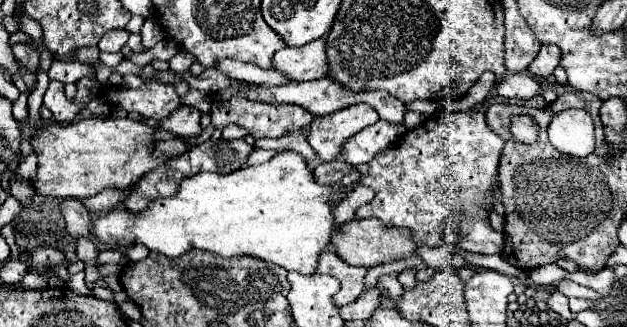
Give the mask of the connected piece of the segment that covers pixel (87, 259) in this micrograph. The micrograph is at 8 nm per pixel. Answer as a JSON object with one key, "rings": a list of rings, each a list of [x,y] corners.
{"rings":[[[76,239],[74,241],[76,243],[76,247],[74,247],[74,251],[76,251],[76,257],[82,261],[82,263],[92,263],[92,265],[96,265],[98,267],[98,261],[96,261],[96,257],[98,257],[98,247],[90,241],[90,239]]]}

